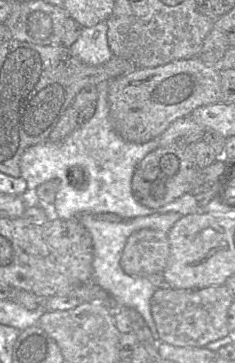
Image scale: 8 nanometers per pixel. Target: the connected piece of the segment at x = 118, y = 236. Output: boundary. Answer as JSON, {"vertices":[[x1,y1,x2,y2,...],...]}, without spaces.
{"vertices":[[103,81,97,85,97,107,90,120,79,126,62,142,54,143,49,140,28,147,20,159,21,176,27,183,27,190,33,193,36,188,49,181,59,180,53,205,53,214,60,219,78,219,91,233,94,245,93,272,97,283,110,295,111,301,118,308,133,308,137,310,148,325,153,337,158,341,158,331,151,312,151,298,157,287,147,277,133,277,126,274,120,266,120,259,129,236,138,231,132,227,131,220,121,220,119,216,135,218,153,214,165,214,176,212,182,216,200,212,196,198,187,193,171,203,157,209,151,209,138,203,132,194,132,177,140,161,151,151,158,148,158,137,146,143,132,143,124,140,114,129,110,118,108,102,109,81]]}

